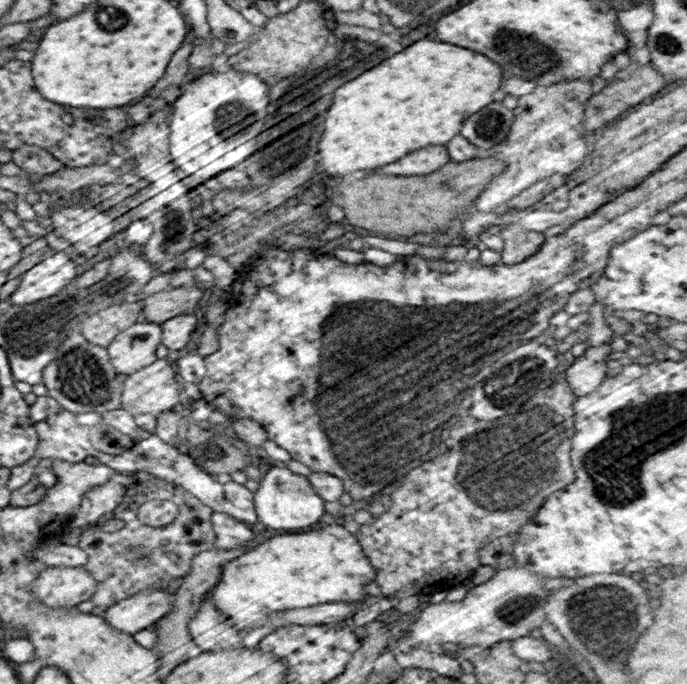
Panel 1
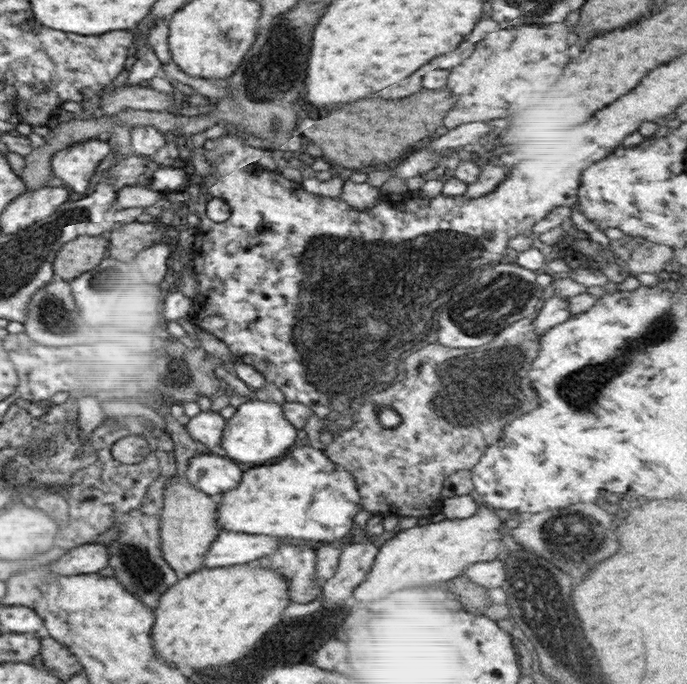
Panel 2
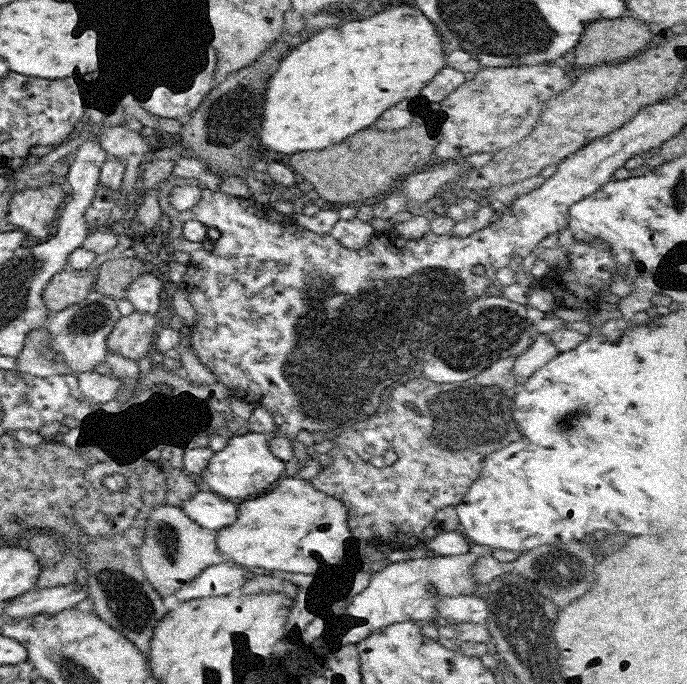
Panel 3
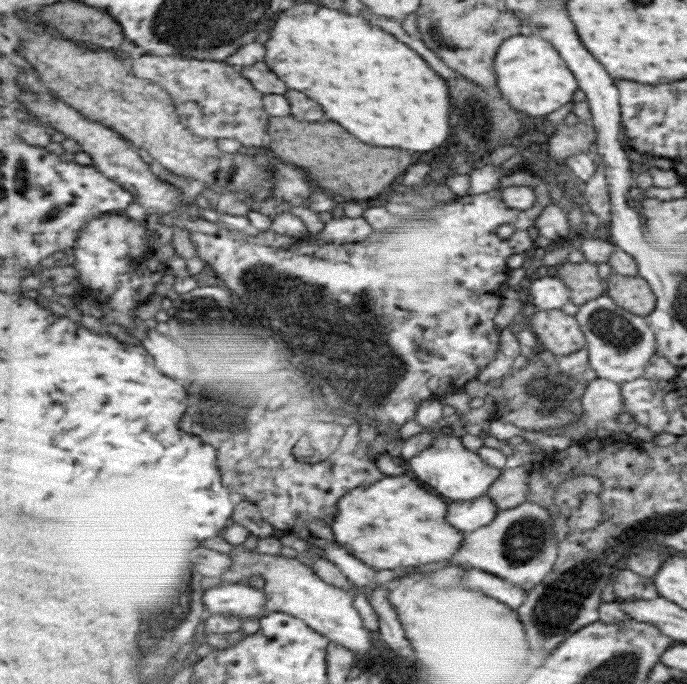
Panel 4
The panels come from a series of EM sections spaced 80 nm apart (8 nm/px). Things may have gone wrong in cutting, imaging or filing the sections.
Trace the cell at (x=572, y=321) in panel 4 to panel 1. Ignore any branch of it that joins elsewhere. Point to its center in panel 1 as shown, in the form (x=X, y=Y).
(x=145, y=392)

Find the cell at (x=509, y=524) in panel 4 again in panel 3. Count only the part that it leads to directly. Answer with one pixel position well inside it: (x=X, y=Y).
(x=172, y=551)

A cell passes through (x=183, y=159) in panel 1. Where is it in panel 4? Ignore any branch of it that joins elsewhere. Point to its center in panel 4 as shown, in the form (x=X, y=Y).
(x=531, y=74)

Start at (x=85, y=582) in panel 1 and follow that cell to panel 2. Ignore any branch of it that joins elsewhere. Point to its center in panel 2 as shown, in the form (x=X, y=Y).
(x=20, y=531)

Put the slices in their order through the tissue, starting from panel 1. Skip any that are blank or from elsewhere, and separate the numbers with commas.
1, 2, 3, 4

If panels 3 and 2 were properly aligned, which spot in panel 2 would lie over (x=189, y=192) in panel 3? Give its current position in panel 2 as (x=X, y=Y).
(x=225, y=147)

